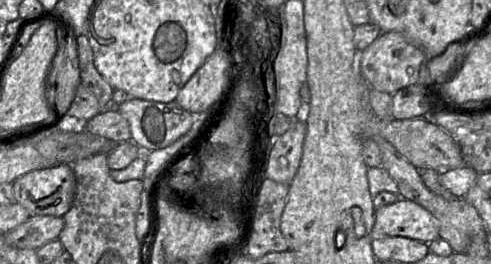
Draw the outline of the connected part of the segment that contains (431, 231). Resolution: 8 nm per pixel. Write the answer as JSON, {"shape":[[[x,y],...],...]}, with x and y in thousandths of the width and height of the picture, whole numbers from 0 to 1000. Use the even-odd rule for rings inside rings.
{"shape":[[[821,746],[762,799],[756,905],[784,898],[825,898],[868,924],[896,902],[892,845],[880,811]]]}

